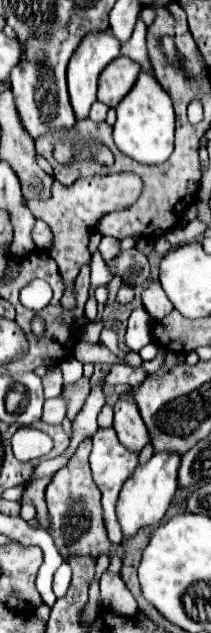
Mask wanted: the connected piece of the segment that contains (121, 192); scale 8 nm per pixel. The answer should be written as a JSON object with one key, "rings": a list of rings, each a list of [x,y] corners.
{"rings":[[[132,173],[92,175],[92,177],[76,179],[74,185],[70,185],[70,187],[64,187],[62,183],[54,181],[52,197],[48,201],[30,201],[28,203],[28,207],[36,215],[36,219],[46,221],[54,233],[54,245],[50,249],[50,255],[58,263],[60,275],[68,287],[68,293],[64,295],[64,307],[72,307],[72,303],[74,303],[70,289],[74,285],[74,279],[80,273],[80,267],[90,265],[88,237],[94,233],[98,219],[110,211],[120,211],[120,209],[130,207],[140,197],[140,191],[142,191],[142,181],[138,179],[138,175],[132,175]]]}

